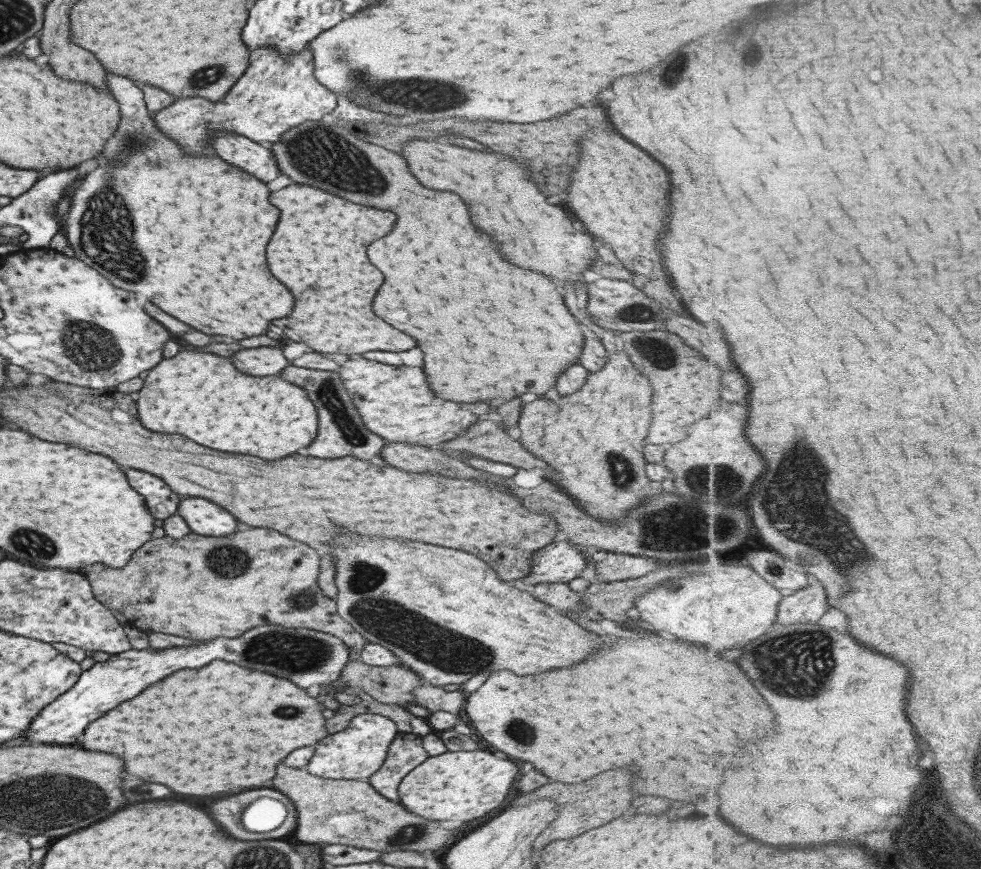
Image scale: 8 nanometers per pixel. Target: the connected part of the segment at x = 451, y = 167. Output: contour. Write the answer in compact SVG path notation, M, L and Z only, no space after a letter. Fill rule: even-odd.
M414 138L414 140L404 142L404 146L402 146L403 154L401 156L407 160L411 174L425 188L455 192L467 204L471 224L475 224L475 228L479 228L481 232L485 232L487 236L491 236L499 244L499 252L503 254L503 258L509 264L515 264L517 268L527 268L533 272L543 272L547 278L561 282L561 284L582 282L581 272L589 268L597 257L596 249L591 245L593 236L587 236L587 232L583 232L583 228L579 228L579 224L575 224L575 220L569 220L569 216L561 208L545 202L545 198L539 194L537 186L527 180L528 175L530 176L527 174L530 172L529 168L499 152L495 153L490 150L481 152L475 150L473 152L473 150L449 146L448 142L443 144L439 140L442 139L423 141Z

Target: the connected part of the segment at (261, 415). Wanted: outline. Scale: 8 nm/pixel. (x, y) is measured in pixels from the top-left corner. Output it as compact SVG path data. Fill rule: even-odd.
M177 352L173 358L161 360L155 368L151 368L142 380L142 387L137 391L137 418L143 428L151 432L165 432L165 434L181 434L205 448L233 452L233 454L249 454L261 460L277 460L285 458L299 448L309 446L315 438L317 423L314 404L307 398L307 394L285 382L277 376L245 376L233 368L229 358L203 354L203 352Z

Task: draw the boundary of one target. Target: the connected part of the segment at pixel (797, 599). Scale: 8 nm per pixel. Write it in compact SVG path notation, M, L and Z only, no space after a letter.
M815 585L785 593L777 608L776 622L785 625L797 622L817 624L829 610L827 596L825 586Z

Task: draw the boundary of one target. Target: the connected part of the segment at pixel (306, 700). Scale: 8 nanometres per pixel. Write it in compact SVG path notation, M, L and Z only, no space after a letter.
M215 660L199 670L173 672L165 680L159 680L159 684L151 684L147 690L139 692L139 696L109 710L85 728L81 748L117 754L125 762L125 772L145 782L163 784L177 794L237 794L271 780L275 776L275 766L291 750L313 746L327 737L323 725L326 719L321 715L323 709L315 698L309 698L305 690L289 680Z

